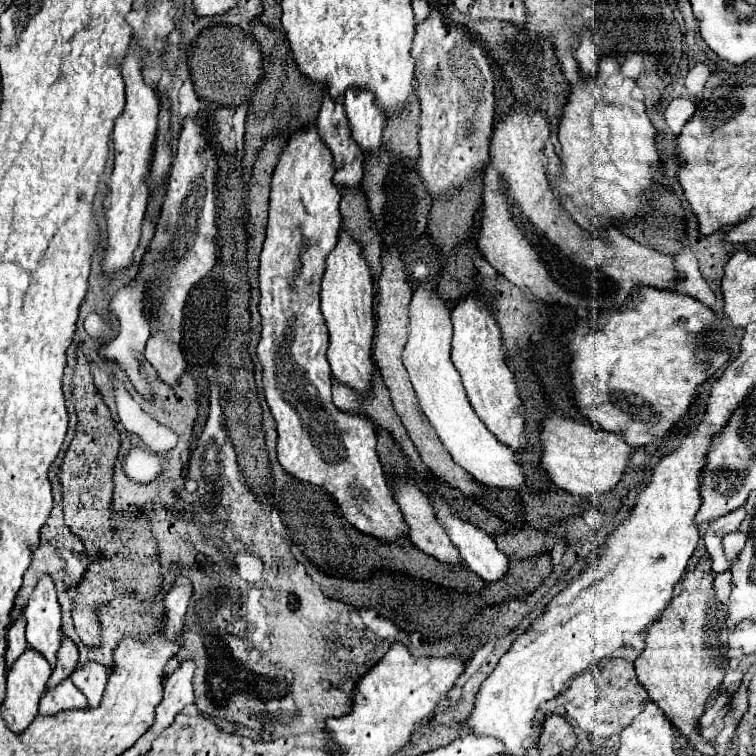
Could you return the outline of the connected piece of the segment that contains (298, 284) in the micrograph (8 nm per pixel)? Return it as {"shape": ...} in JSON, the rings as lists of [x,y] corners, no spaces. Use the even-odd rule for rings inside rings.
{"shape":[[[315,125],[303,127],[289,137],[287,147],[283,147],[283,153],[271,177],[267,239],[263,243],[259,265],[259,311],[263,317],[263,331],[257,347],[257,357],[263,365],[267,405],[277,423],[277,461],[281,463],[281,467],[299,481],[307,481],[309,485],[325,489],[337,501],[343,517],[357,531],[363,531],[365,535],[371,535],[377,541],[389,545],[405,539],[409,529],[375,455],[377,435],[373,423],[369,423],[369,419],[365,417],[341,413],[331,401],[331,371],[325,357],[329,335],[319,309],[319,291],[325,271],[325,257],[335,247],[335,239],[341,227],[341,191],[333,183],[333,173],[333,155],[323,143]]]}

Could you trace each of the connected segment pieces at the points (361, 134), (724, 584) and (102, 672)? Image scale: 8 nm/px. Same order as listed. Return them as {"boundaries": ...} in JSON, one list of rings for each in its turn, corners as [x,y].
{"boundaries":[[[[351,87],[343,95],[343,103],[353,139],[357,141],[361,151],[377,153],[381,147],[385,115],[375,103],[375,95],[371,95],[371,91]]],[[[729,571],[715,577],[715,593],[717,593],[719,601],[725,605],[729,599],[729,593],[731,593],[731,573]]],[[[87,663],[85,667],[77,669],[75,675],[71,675],[71,681],[87,697],[91,707],[97,707],[101,703],[107,679],[109,679],[109,673],[99,663]]]]}

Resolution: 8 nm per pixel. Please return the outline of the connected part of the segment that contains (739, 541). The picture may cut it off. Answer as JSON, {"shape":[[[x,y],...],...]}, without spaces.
{"shape":[[[733,531],[733,533],[729,533],[729,535],[723,537],[723,547],[725,547],[725,553],[727,553],[729,563],[735,563],[737,551],[741,551],[743,543],[745,543],[745,535],[739,533],[739,531]]]}

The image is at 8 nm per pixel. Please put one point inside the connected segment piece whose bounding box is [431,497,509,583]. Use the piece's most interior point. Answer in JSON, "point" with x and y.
{"point":[480,553]}

